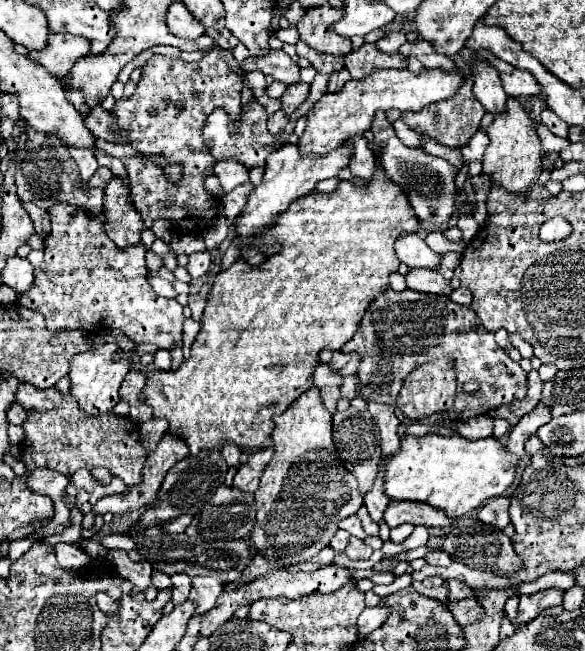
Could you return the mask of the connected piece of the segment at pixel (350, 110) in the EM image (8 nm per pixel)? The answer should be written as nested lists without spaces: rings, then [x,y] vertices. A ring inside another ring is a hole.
[[[383,68],[373,70],[361,80],[349,80],[339,92],[325,94],[307,114],[307,126],[303,136],[299,138],[299,150],[303,154],[327,154],[333,148],[341,146],[345,140],[353,136],[361,136],[365,130],[371,128],[373,116],[377,110],[391,110],[397,108],[401,112],[417,112],[433,102],[447,100],[465,82],[465,76],[459,68],[445,72],[443,68],[423,68],[421,72],[411,70],[397,70],[397,68]]]

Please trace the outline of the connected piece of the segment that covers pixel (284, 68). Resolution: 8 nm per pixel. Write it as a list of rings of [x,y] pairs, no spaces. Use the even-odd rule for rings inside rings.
[[[269,48],[265,56],[249,56],[243,62],[243,70],[247,73],[261,71],[265,76],[273,76],[287,86],[299,82],[299,66],[293,64],[293,60],[283,50]]]

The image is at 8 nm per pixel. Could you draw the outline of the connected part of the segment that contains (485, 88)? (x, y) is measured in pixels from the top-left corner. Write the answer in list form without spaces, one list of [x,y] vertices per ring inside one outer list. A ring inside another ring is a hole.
[[[477,62],[473,66],[473,94],[483,104],[485,112],[493,116],[507,112],[509,96],[501,86],[499,74],[487,62]]]

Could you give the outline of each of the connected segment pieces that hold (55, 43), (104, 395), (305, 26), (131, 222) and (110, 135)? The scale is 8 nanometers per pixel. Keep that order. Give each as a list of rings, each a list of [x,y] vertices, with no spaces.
[[[51,34],[49,46],[43,52],[29,52],[29,58],[49,72],[55,78],[65,78],[77,58],[89,54],[89,40],[73,34]]]
[[[103,344],[101,348],[93,348],[87,352],[81,352],[73,358],[73,366],[69,366],[69,380],[71,380],[71,396],[77,400],[79,408],[87,416],[99,416],[109,412],[119,402],[119,386],[123,378],[129,372],[129,360],[113,360],[113,354],[117,352],[117,344]]]
[[[329,4],[319,8],[305,10],[301,22],[297,22],[297,32],[303,42],[307,42],[317,52],[329,52],[329,54],[347,54],[351,52],[351,40],[337,36],[335,32],[327,30],[333,22],[337,22],[343,16],[341,10],[331,8]]]
[[[115,176],[105,188],[103,218],[103,230],[117,244],[117,248],[129,248],[141,242],[143,220],[133,202],[127,198],[127,188]]]
[[[95,106],[91,110],[91,114],[85,118],[85,126],[103,140],[115,142],[115,144],[129,144],[129,140],[125,140],[125,136],[129,136],[129,132],[113,132],[113,114],[103,110],[101,106]]]

